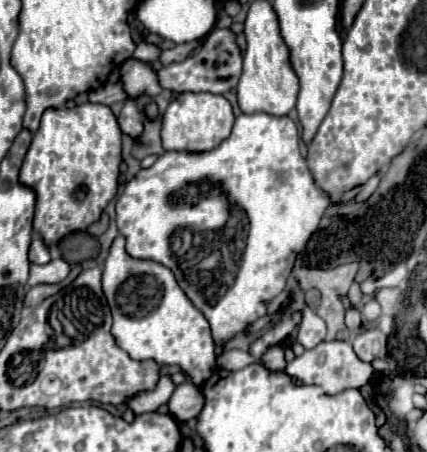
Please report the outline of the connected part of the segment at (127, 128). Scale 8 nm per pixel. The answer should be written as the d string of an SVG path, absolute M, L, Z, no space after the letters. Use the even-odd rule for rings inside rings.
M131 98L125 100L121 114L119 114L119 126L131 138L139 138L143 134L143 116L141 116L141 110L137 108L135 100L131 100Z

